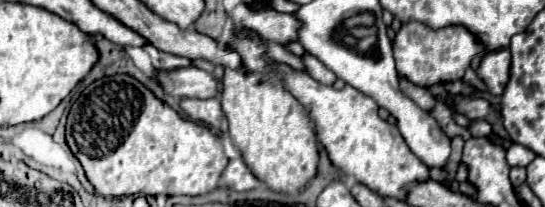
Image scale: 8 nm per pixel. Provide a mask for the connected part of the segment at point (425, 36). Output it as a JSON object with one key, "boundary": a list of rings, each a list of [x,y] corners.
{"boundary":[[[422,21],[402,23],[400,31],[396,33],[396,37],[392,41],[392,49],[394,49],[396,67],[398,67],[400,77],[404,77],[412,85],[424,87],[424,89],[428,89],[432,85],[442,85],[442,83],[464,81],[464,75],[472,67],[472,61],[476,57],[484,59],[488,53],[502,51],[502,49],[488,51],[488,47],[482,43],[480,35],[474,35],[464,25],[446,25],[446,27],[434,29]]]}

